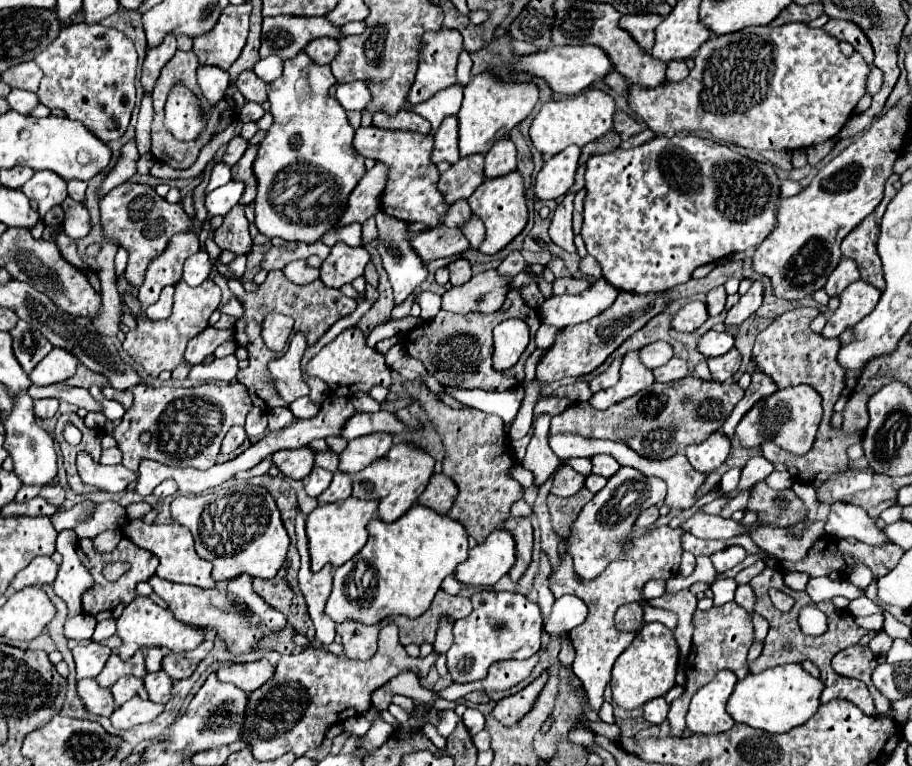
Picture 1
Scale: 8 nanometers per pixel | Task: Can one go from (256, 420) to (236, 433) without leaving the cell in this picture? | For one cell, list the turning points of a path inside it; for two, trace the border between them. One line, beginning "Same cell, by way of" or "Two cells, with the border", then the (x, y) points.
Two cells, with the border (225, 454), (231, 454), (235, 452), (244, 443), (244, 441), (247, 438), (244, 427)

